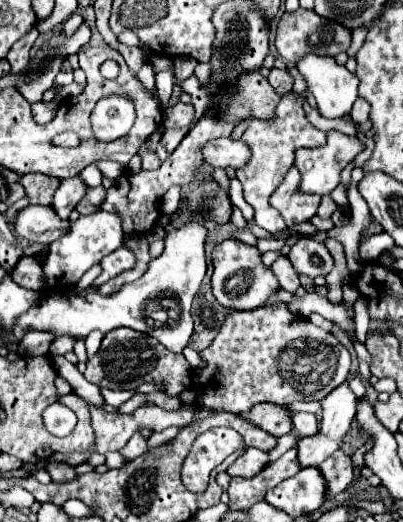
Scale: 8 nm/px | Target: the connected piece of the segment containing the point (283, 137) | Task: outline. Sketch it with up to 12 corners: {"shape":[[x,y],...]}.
{"shape":[[288,95],[272,119],[254,119],[242,139],[252,159],[238,181],[256,225],[286,223],[268,197],[300,147],[322,147],[326,133]]}

